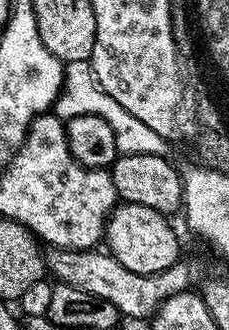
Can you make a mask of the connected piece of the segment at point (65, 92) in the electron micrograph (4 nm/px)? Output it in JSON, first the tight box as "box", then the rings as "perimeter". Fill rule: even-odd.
{"box":[52,61,171,156],"perimeter":[[[72,61],[65,64],[62,91],[58,94],[52,111],[63,121],[77,115],[104,117],[104,121],[108,121],[113,135],[116,136],[116,149],[119,155],[152,153],[153,155],[169,156],[171,154],[170,147],[166,144],[168,142],[167,136],[148,129],[148,125],[144,125],[144,121],[138,120],[137,117],[132,117],[132,113],[128,113],[128,109],[124,109],[120,105],[120,101],[108,97],[108,93],[104,93],[104,89],[98,83],[98,78],[94,76],[94,70],[90,68],[87,61]]]}

